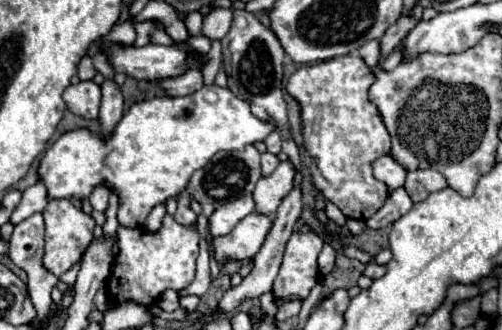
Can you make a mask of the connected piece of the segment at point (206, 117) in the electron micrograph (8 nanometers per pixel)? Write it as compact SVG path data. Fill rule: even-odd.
M207 85L187 97L155 97L149 101L135 103L119 121L109 141L103 141L101 135L93 135L87 129L77 129L61 135L41 159L39 177L45 183L51 199L67 197L89 197L97 185L113 185L113 191L119 195L119 225L123 227L143 227L151 209L169 197L177 197L189 185L193 171L205 167L209 159L219 151L235 151L245 145L263 141L277 127L269 121L257 119L249 103L235 97L227 87Z

